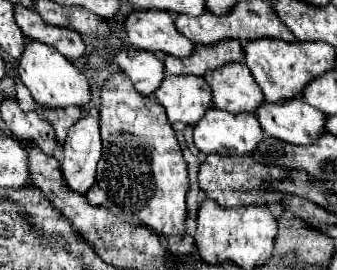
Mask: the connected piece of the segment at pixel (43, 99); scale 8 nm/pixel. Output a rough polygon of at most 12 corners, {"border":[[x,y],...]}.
{"border":[[28,39],[18,73],[44,107],[86,105],[86,77]]}

